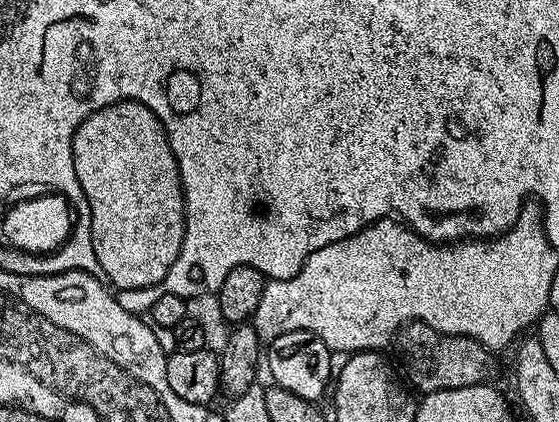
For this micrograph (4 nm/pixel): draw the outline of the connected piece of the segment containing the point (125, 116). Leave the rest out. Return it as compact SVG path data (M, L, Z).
M120 99L91 113L73 135L73 164L75 177L79 177L79 185L91 209L93 252L99 257L104 278L121 283L129 271L145 271L145 275L135 279L136 286L160 285L171 253L181 248L185 232L185 191L181 188L177 158L171 153L162 116L151 113L147 105L133 99Z

